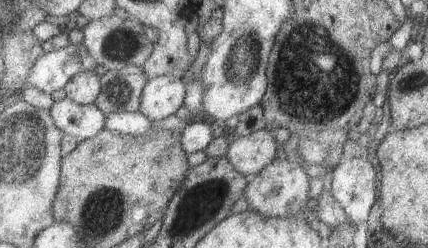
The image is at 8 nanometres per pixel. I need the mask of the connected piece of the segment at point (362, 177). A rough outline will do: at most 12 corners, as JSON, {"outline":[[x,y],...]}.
{"outline":[[345,156],[330,190],[353,223],[377,202],[377,170],[366,156]]}

